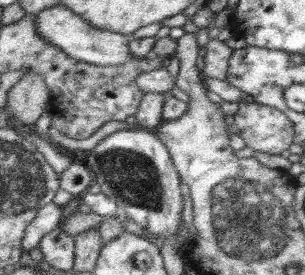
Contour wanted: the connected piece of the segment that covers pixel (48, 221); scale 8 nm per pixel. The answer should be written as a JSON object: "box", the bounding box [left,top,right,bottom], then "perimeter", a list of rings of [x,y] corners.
{"box":[22,202,63,251],"perimeter":[[[54,202],[44,205],[41,211],[36,213],[29,227],[22,237],[22,248],[29,251],[38,247],[42,237],[60,227],[60,219],[63,217],[62,209]]]}

